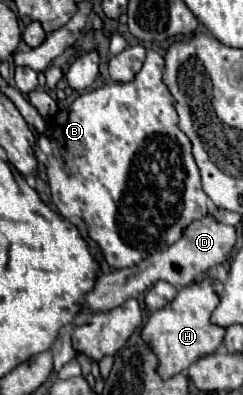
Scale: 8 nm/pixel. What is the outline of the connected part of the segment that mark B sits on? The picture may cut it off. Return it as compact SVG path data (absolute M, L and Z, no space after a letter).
M148 49L142 69L136 73L136 77L130 83L102 85L94 91L78 95L56 117L48 119L48 127L50 127L48 133L38 133L38 147L46 155L46 173L48 173L48 181L52 181L52 197L54 197L54 203L56 203L56 210L61 216L62 209L80 209L80 217L86 221L86 225L90 229L90 237L102 247L104 257L106 257L110 267L132 267L132 265L140 263L148 255L148 245L152 245L152 251L162 249L164 247L164 235L178 235L178 239L180 239L184 227L188 227L192 221L208 215L208 195L204 193L204 189L200 185L200 173L198 173L198 167L196 167L192 151L190 151L192 145L188 143L188 137L176 127L174 101L172 101L170 91L162 83L162 67L164 67L162 55Z

